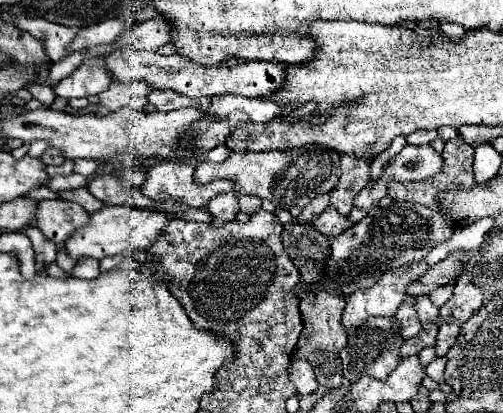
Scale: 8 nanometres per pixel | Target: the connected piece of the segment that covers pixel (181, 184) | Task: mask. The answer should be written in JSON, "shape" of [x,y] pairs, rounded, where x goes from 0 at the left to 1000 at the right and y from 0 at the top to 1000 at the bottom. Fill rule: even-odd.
{"shape":[[[320,392],[304,407],[292,412],[292,436],[280,450],[280,465],[312,489],[356,489],[368,499],[388,499],[388,504],[408,504],[416,494],[416,484],[431,470],[443,465],[463,465],[467,455],[467,436],[447,431],[447,436],[423,436],[416,446],[392,446],[388,431],[388,402],[384,397],[368,397],[368,392]]]}

